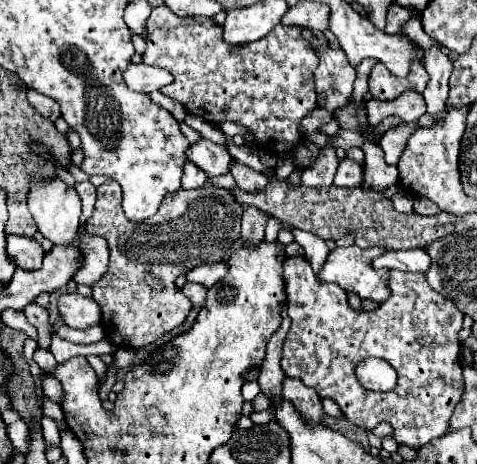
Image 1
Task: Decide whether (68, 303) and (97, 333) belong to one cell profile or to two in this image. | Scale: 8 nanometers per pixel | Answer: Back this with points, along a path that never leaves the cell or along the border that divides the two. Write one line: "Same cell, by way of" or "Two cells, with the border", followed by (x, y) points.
Two cells, with the border (61, 323), (65, 323), (67, 326), (70, 326), (71, 328), (81, 330), (92, 328), (93, 326), (102, 325)

